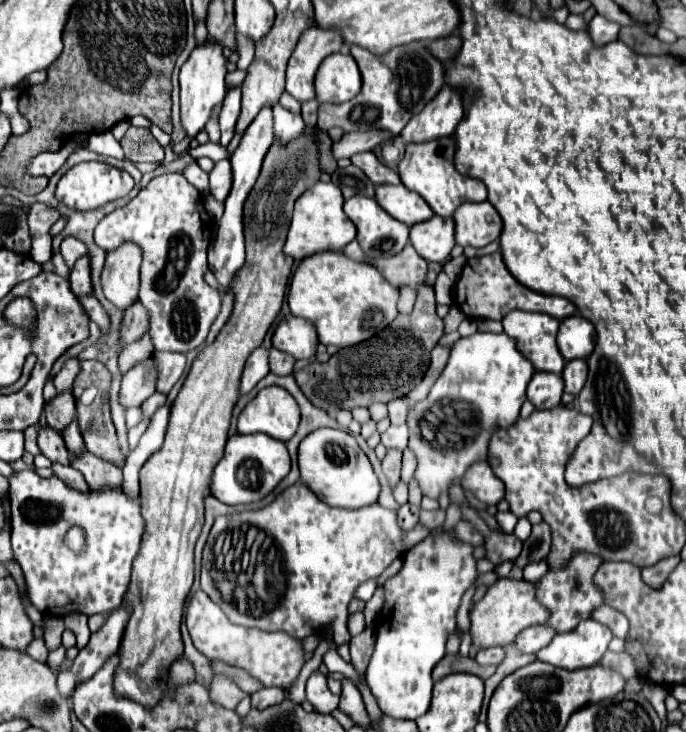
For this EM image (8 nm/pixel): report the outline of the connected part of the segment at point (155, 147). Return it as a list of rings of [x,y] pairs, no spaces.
[[[129,126],[129,130],[121,138],[121,146],[125,158],[131,162],[155,162],[155,164],[163,162],[163,148],[151,136],[149,128]]]

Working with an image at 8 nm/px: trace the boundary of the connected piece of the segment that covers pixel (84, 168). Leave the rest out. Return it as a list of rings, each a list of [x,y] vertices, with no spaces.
[[[83,162],[83,164],[77,164],[69,172],[63,174],[63,178],[57,184],[55,198],[71,210],[93,212],[93,210],[103,208],[109,202],[125,198],[133,190],[133,186],[135,186],[133,178],[123,170],[117,170],[117,168],[103,164],[103,162]]]

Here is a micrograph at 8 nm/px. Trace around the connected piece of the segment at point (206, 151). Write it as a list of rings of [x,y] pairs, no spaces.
[[[210,141],[204,145],[199,145],[194,149],[189,149],[189,154],[194,160],[206,156],[212,159],[213,162],[230,158],[226,147],[223,147],[220,144],[213,144]]]

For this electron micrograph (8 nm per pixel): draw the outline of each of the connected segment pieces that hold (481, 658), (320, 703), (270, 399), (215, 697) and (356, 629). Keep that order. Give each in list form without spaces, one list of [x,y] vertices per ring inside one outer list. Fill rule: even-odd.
[[[491,647],[477,652],[475,660],[481,666],[499,666],[505,660],[505,650],[502,647]]]
[[[315,670],[309,680],[307,680],[307,700],[315,706],[317,712],[321,714],[331,714],[337,704],[339,704],[339,698],[333,696],[327,688],[327,678],[323,672]]]
[[[269,386],[261,390],[239,414],[237,430],[241,434],[263,432],[281,442],[293,438],[299,426],[299,408],[285,388]]]
[[[215,674],[211,678],[211,684],[209,684],[209,700],[213,704],[219,704],[227,710],[235,710],[235,706],[239,704],[239,700],[245,696],[245,692],[235,686],[235,682],[223,674]]]
[[[355,612],[349,616],[349,634],[357,636],[365,630],[365,619],[363,612]]]

